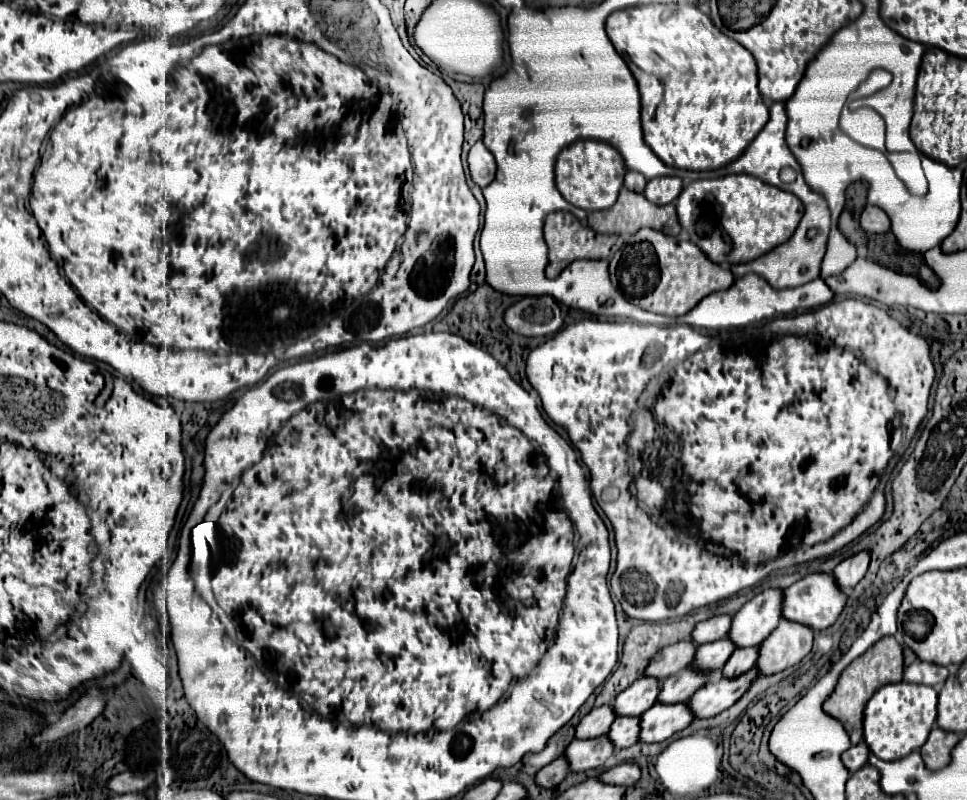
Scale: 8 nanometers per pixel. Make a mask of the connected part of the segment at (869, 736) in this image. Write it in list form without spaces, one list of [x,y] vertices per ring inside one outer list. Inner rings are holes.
[[[907,681],[883,685],[865,707],[863,733],[871,753],[883,761],[895,761],[913,753],[915,749],[921,749],[937,717],[937,699],[937,691],[929,685],[917,685]]]

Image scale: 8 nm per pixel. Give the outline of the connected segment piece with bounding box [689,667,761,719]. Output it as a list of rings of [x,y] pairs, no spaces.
[[[751,669],[749,673],[741,673],[737,677],[721,677],[717,683],[711,681],[705,687],[701,687],[689,701],[689,707],[693,709],[693,715],[697,719],[703,717],[715,717],[721,711],[729,709],[735,701],[743,697],[743,693],[753,685],[755,679],[759,679],[759,669]]]

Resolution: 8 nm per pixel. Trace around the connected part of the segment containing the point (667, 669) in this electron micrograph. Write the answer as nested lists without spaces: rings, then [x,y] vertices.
[[[679,641],[677,645],[667,645],[653,657],[649,667],[645,669],[645,675],[665,679],[669,675],[675,675],[683,667],[687,667],[693,661],[693,653],[697,651],[697,645],[689,641]]]

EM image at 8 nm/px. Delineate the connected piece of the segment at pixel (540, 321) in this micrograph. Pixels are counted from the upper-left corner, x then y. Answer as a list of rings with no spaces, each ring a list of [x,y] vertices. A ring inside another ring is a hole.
[[[525,297],[505,311],[505,323],[519,335],[541,337],[557,333],[563,327],[563,315],[551,297]]]

